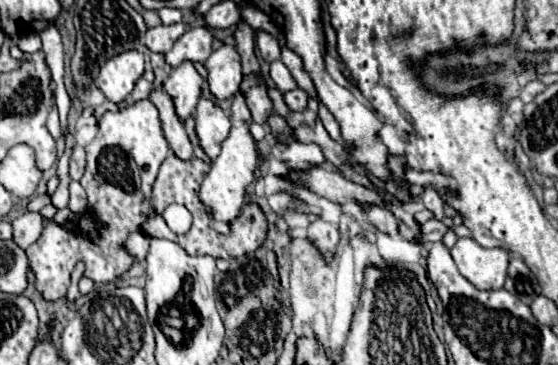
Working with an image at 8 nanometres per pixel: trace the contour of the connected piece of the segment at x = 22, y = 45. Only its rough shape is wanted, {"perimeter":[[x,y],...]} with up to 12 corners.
{"perimeter":[[24,34],[18,48],[30,54],[42,50],[38,34]]}

